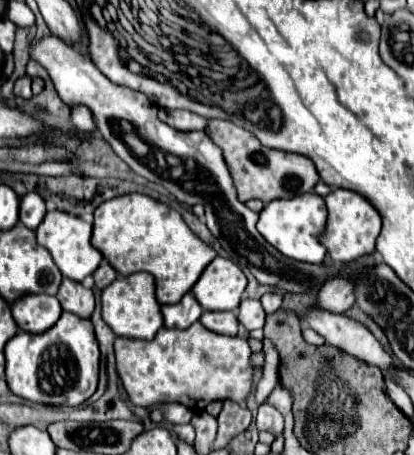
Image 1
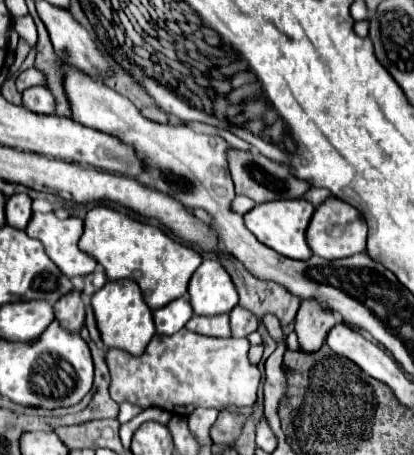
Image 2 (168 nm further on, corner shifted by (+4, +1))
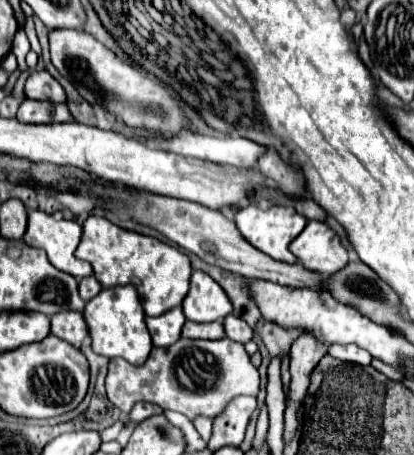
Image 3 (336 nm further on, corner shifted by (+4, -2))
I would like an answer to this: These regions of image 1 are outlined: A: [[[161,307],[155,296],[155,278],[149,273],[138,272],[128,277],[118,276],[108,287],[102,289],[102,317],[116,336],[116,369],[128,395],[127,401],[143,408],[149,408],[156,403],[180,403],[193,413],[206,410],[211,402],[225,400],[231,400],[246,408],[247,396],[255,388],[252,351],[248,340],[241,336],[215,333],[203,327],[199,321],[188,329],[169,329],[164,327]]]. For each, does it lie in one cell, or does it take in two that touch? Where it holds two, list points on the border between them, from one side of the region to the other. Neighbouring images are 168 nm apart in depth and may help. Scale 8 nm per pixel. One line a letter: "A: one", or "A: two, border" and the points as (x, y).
A: two, border (163, 327), (153, 338), (148, 340), (122, 336), (116, 337)

